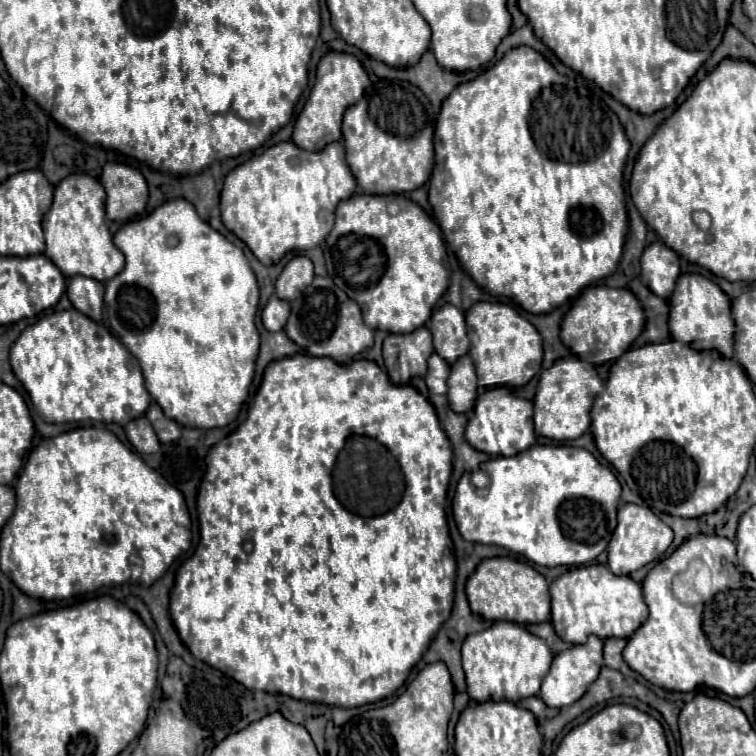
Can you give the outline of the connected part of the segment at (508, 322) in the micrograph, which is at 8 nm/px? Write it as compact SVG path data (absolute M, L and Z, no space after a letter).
M488 301L474 303L466 313L466 329L470 337L470 357L474 361L474 367L478 367L478 385L520 387L540 371L542 339L534 325L518 315L512 307Z

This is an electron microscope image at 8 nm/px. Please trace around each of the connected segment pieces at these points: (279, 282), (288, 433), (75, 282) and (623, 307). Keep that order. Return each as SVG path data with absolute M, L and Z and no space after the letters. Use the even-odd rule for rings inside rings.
M298 255L286 263L282 273L276 279L276 295L292 301L296 299L314 279L314 267L312 261L304 255Z
M296 353L272 361L266 367L246 421L208 451L206 467L196 499L200 543L194 555L176 571L176 581L170 593L170 615L190 653L240 681L246 689L282 693L294 699L326 705L358 707L380 701L400 689L432 637L450 617L454 597L456 557L444 511L452 471L452 447L432 403L412 385L394 385L374 361L356 359L350 363L338 363L332 357ZM244 541L254 543L250 553L244 551Z
M76 275L68 281L68 297L70 297L72 305L78 311L86 313L90 319L94 319L94 321L102 319L104 283Z
M592 285L580 293L576 305L566 313L562 321L562 343L570 347L570 351L576 353L582 361L602 365L606 361L618 359L640 335L642 325L644 311L630 289Z

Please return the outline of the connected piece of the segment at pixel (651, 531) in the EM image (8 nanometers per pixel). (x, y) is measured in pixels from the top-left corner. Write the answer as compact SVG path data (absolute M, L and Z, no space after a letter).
M622 503L618 507L618 525L608 543L608 567L616 575L628 575L646 563L656 561L672 543L672 529L660 521L648 507Z

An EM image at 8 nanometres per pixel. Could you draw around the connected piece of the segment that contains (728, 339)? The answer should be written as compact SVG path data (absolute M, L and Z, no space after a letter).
M682 273L678 277L678 285L674 289L674 297L670 297L670 315L668 325L672 339L690 343L700 351L718 351L724 357L734 357L732 341L734 341L734 321L730 315L730 297L710 279L698 273Z

